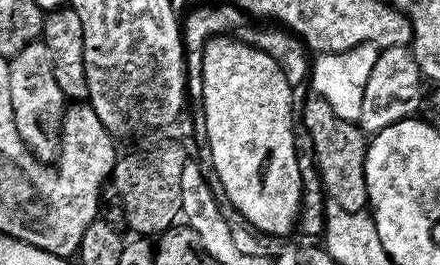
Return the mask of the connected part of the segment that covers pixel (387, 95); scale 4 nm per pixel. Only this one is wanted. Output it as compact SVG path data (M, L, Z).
M406 45L379 50L377 63L373 63L373 72L369 74L369 83L365 83L365 95L361 98L361 115L358 126L364 134L380 133L398 121L406 121L419 109L419 100L423 93L419 90L421 74L415 55Z

